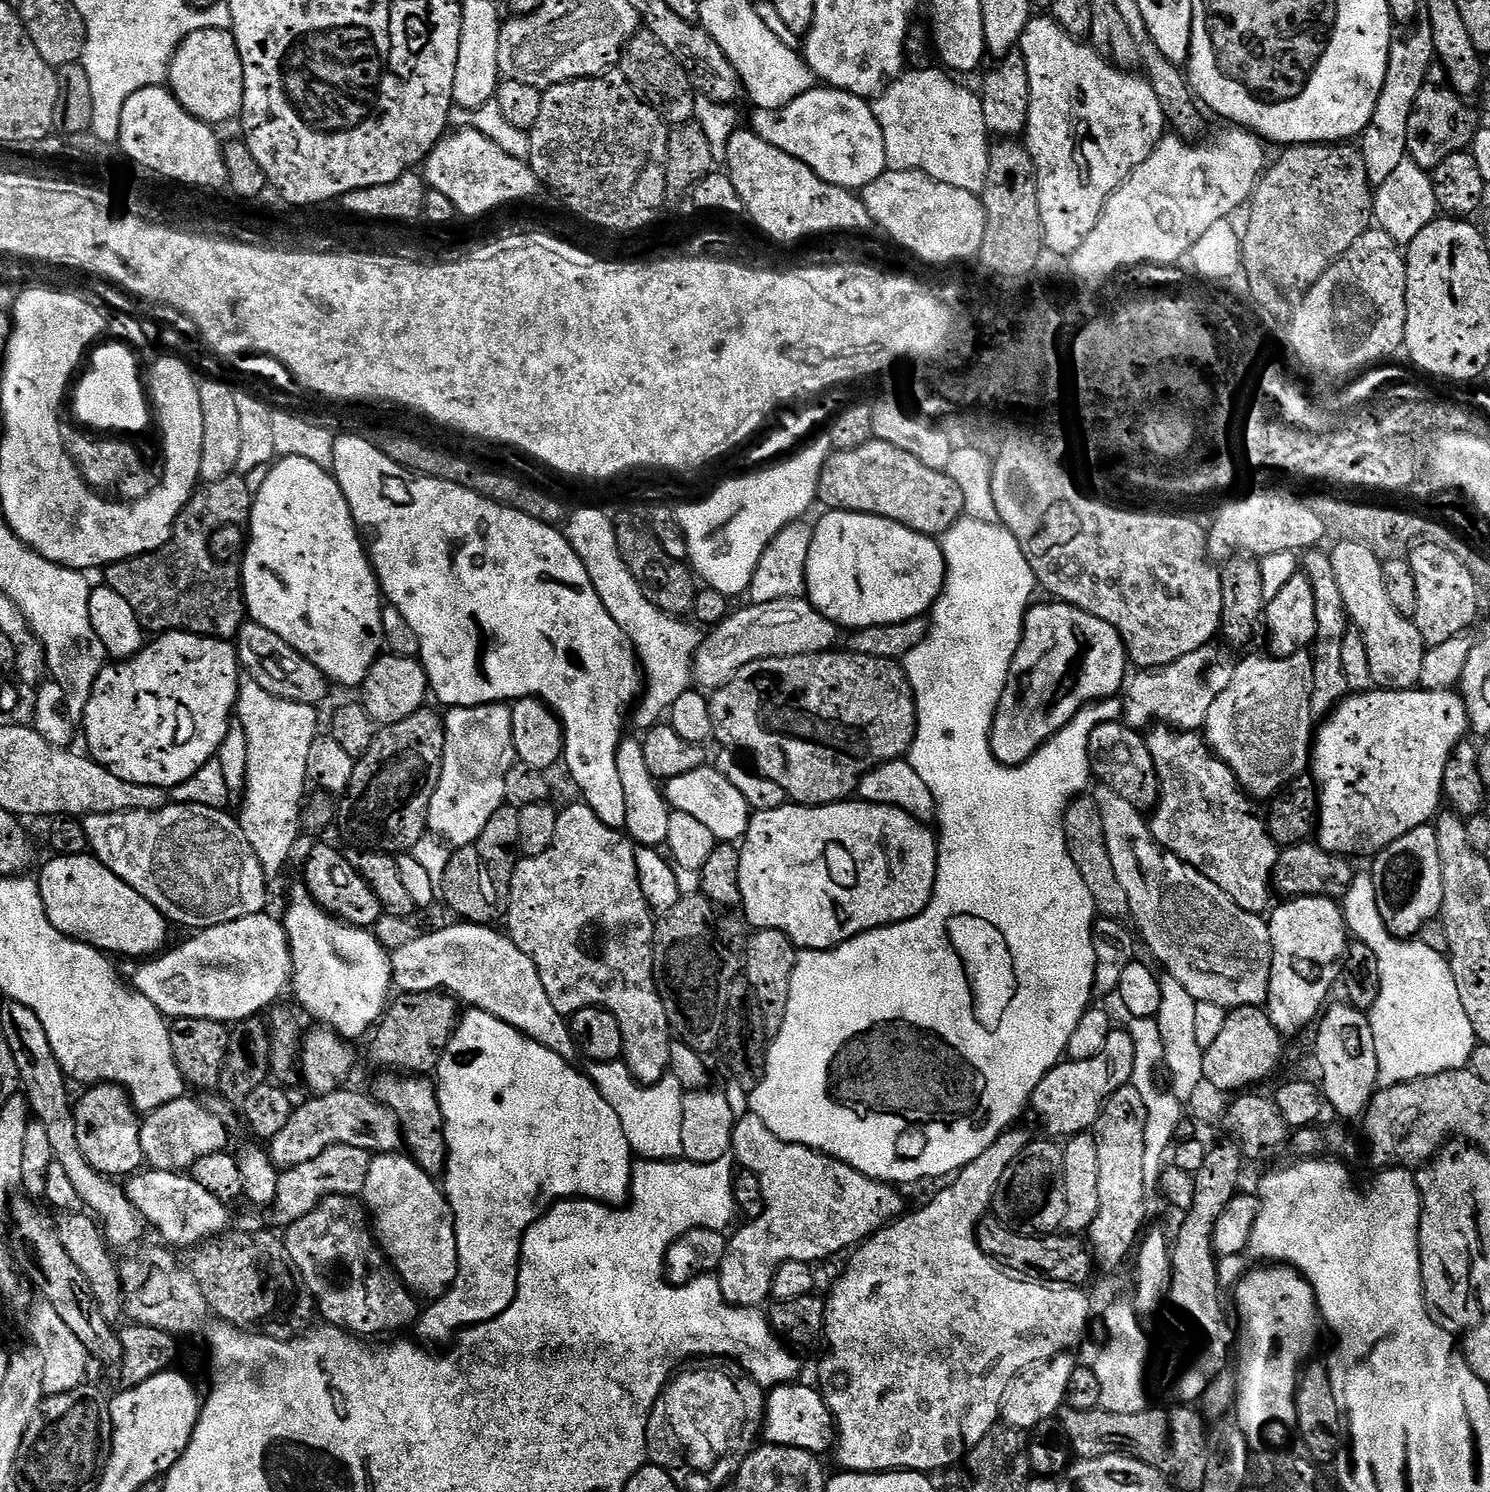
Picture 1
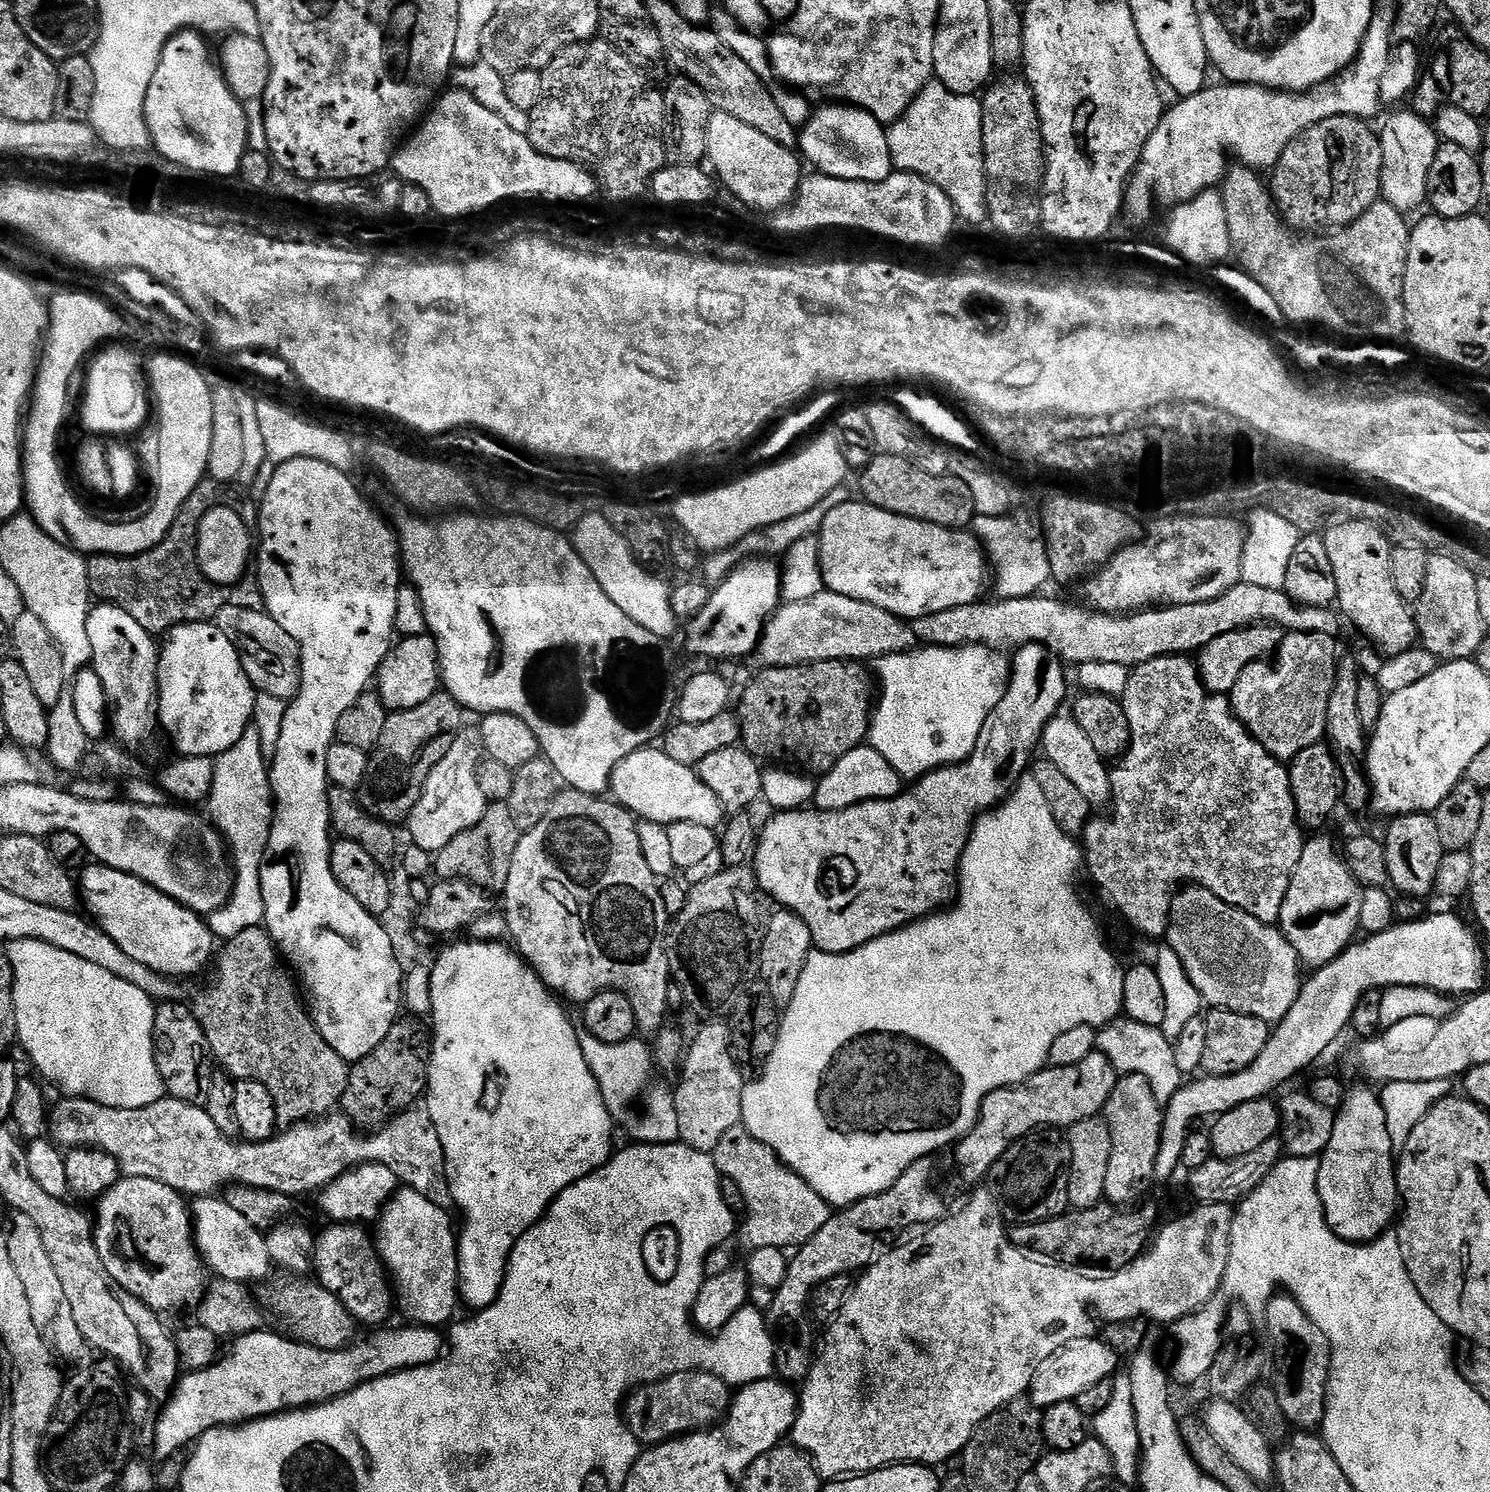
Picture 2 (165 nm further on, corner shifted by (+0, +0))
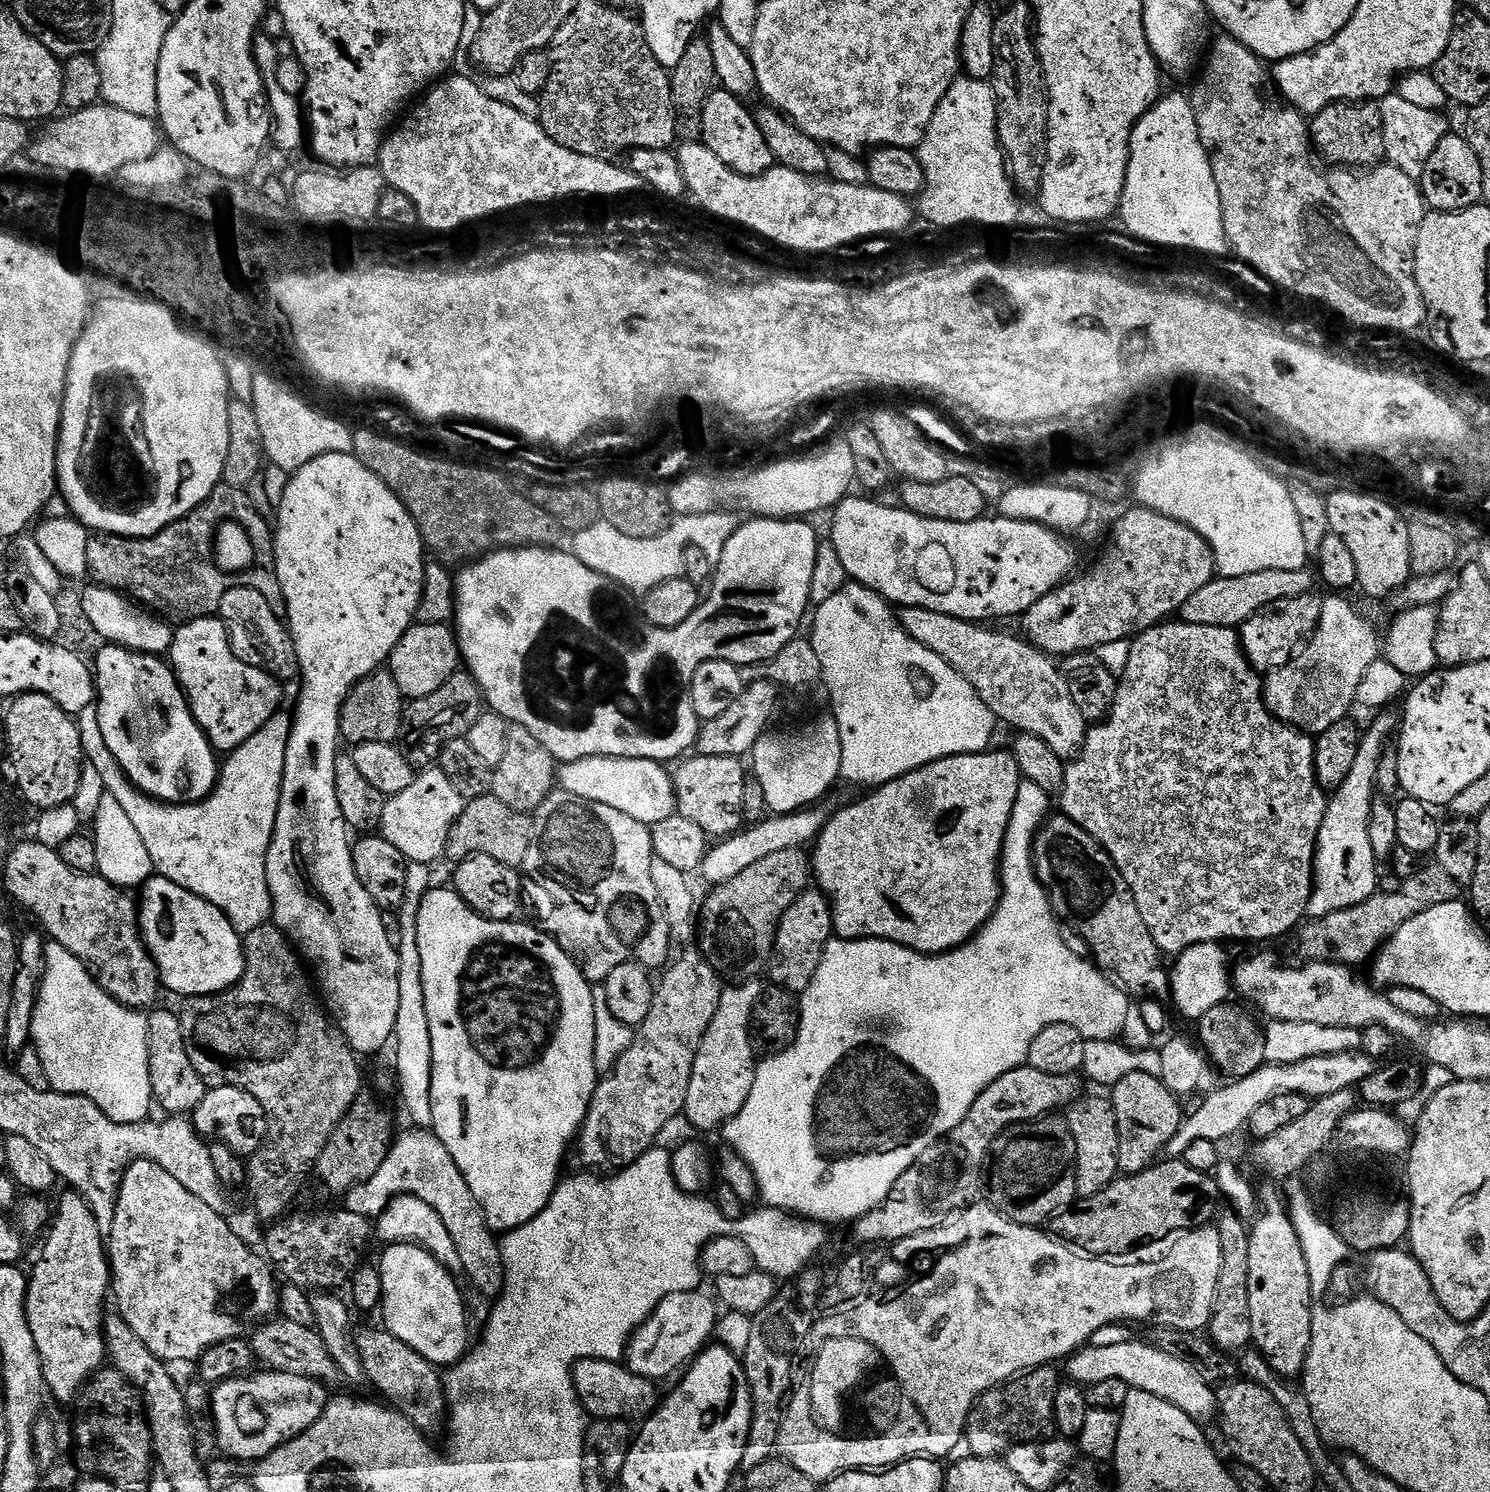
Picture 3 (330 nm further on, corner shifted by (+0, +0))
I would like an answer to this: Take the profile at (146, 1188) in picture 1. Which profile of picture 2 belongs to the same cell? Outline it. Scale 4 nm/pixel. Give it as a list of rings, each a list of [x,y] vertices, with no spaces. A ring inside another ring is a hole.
[[[219,1195],[198,1196],[191,1201],[192,1231],[196,1237],[196,1248],[204,1259],[207,1271],[221,1280],[238,1282],[249,1286],[259,1285],[273,1275],[274,1265],[270,1250],[266,1250],[265,1233],[250,1226],[234,1206],[230,1206]]]

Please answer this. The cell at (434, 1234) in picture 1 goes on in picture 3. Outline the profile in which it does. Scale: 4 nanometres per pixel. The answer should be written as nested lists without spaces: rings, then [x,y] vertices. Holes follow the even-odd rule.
[[[389,1244],[383,1251],[378,1261],[382,1278],[383,1327],[394,1334],[394,1338],[406,1342],[406,1346],[418,1350],[418,1354],[422,1354],[422,1358],[426,1358],[431,1364],[456,1364],[470,1347],[468,1312],[464,1309],[464,1296],[456,1285],[457,1277],[447,1272],[429,1252],[422,1250],[417,1244]]]

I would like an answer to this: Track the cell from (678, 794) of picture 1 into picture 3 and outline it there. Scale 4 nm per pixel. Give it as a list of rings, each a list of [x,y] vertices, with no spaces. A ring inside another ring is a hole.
[[[591,756],[575,760],[572,764],[561,763],[558,768],[558,784],[561,789],[590,802],[602,802],[613,810],[622,810],[638,822],[654,825],[666,822],[677,815],[676,791],[672,776],[659,760],[626,758],[625,756]]]

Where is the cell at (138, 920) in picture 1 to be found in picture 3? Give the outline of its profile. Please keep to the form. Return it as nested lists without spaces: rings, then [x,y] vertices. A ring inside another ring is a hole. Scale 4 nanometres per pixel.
[[[153,874],[150,879],[143,881],[142,888],[144,888],[144,897],[140,900],[140,920],[138,916],[140,939],[143,940],[145,948],[147,948],[149,955],[152,956],[153,963],[156,964],[156,970],[160,974],[161,985],[163,985],[167,991],[169,988],[170,991],[177,992],[180,998],[190,996],[213,996],[216,992],[225,992],[227,988],[233,988],[244,973],[244,945],[242,943],[241,933],[237,932],[236,927],[218,910],[218,906],[214,906],[210,902],[206,902],[202,898],[190,894],[190,890],[182,890],[182,886],[170,882],[164,876]]]

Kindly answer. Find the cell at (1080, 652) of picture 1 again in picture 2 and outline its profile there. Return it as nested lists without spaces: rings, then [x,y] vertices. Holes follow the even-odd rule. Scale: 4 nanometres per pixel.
[[[1028,644],[1025,648],[1019,649],[1011,657],[1010,675],[1006,681],[1004,696],[994,706],[994,710],[986,718],[984,729],[980,732],[978,742],[974,750],[966,760],[960,761],[946,768],[935,768],[932,772],[927,772],[925,776],[919,777],[916,784],[900,793],[899,796],[889,800],[871,800],[850,806],[846,810],[834,810],[833,812],[822,812],[819,810],[793,810],[791,812],[777,811],[776,816],[759,833],[754,849],[754,871],[760,883],[761,893],[765,897],[773,896],[777,900],[781,909],[798,914],[806,926],[810,926],[813,945],[822,952],[852,952],[855,948],[860,948],[863,944],[868,944],[872,940],[882,938],[886,934],[904,928],[907,924],[915,924],[916,921],[924,919],[926,916],[933,915],[937,910],[953,903],[954,897],[958,892],[957,872],[960,866],[960,855],[964,852],[964,847],[968,845],[968,839],[972,833],[972,826],[978,817],[1003,804],[1012,795],[1017,784],[1025,779],[1028,763],[1032,760],[1032,751],[1037,751],[1044,735],[1044,728],[1061,711],[1060,708],[1069,699],[1068,680],[1064,677],[1065,665],[1059,656],[1052,655],[1052,651],[1044,647],[1043,644]]]

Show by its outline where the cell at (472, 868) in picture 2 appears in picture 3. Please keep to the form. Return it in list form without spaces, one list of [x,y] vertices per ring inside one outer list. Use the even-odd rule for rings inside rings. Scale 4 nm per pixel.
[[[491,794],[465,803],[462,814],[448,832],[444,856],[453,862],[461,862],[476,855],[489,855],[495,861],[510,868],[519,869],[526,858],[526,846],[530,846],[530,824],[521,813],[510,810]]]

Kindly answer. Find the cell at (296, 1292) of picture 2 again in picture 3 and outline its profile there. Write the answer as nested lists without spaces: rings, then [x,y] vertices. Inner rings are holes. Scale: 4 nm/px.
[[[383,1326],[364,1328],[361,1332],[359,1329],[354,1336],[354,1347],[360,1353],[360,1361],[364,1367],[364,1375],[367,1381],[371,1381],[373,1386],[385,1396],[383,1399],[397,1412],[404,1415],[415,1428],[429,1430],[428,1428],[436,1428],[439,1424],[441,1427],[445,1423],[444,1382],[441,1373],[436,1373],[439,1372],[437,1365],[431,1364],[426,1358],[422,1358],[422,1354],[418,1354],[418,1350],[406,1346],[406,1342],[394,1338],[394,1334],[390,1334],[387,1328]]]

